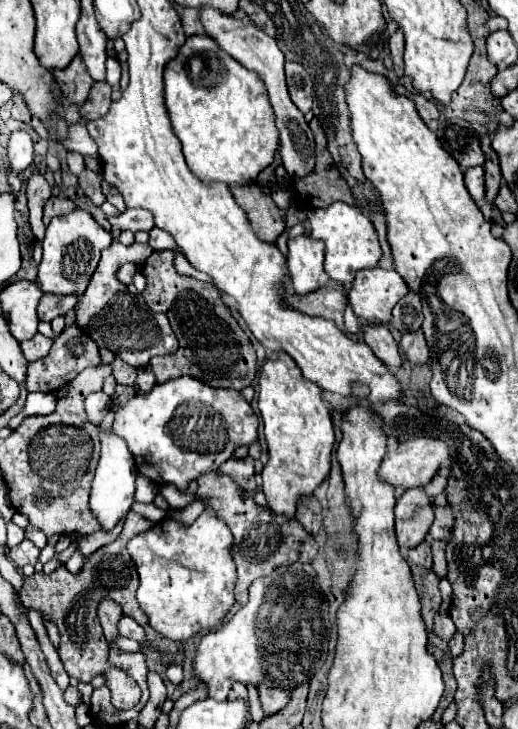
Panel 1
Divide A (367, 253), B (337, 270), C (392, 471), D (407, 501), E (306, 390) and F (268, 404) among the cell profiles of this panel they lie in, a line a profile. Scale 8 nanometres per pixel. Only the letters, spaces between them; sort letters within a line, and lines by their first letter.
A B
C
D
E F

